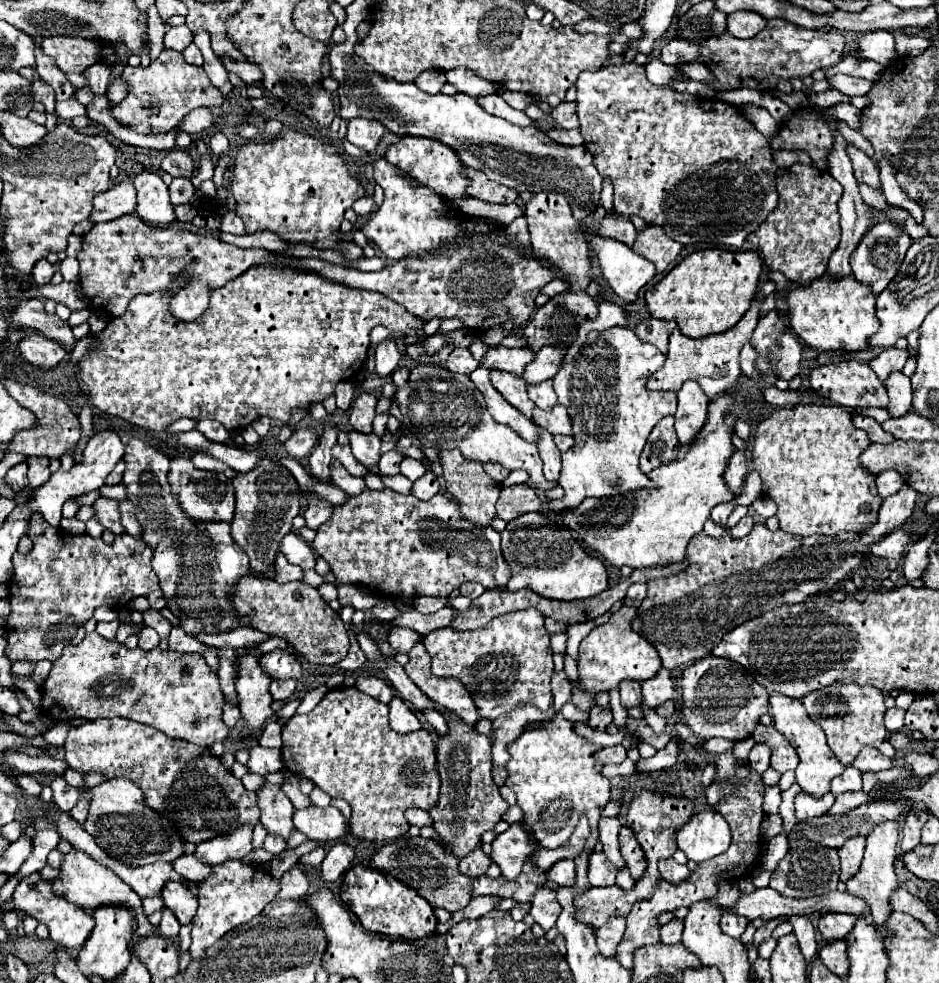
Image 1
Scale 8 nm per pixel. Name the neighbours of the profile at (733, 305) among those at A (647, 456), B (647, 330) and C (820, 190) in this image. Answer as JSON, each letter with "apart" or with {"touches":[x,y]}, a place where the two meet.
{"A":"apart","B":{"touches":[665,320]},"C":{"touches":[760,257]}}

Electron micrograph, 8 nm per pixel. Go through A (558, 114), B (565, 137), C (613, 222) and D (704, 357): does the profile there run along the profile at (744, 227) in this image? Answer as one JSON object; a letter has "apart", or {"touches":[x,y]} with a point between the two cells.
{"A":{"touches":[576,114]},"B":{"touches":[581,135]},"C":{"touches":[622,216]},"D":"apart"}

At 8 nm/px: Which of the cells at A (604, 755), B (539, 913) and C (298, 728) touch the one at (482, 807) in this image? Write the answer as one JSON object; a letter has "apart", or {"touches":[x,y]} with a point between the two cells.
{"A":"apart","B":"apart","C":{"touches":[439,774]}}

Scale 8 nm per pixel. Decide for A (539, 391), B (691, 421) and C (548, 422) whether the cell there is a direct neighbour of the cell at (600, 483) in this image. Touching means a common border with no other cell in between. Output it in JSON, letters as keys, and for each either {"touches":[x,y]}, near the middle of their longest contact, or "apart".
{"A":{"touches":[555,391]},"B":{"touches":[676,404]},"C":{"touches":[569,415]}}

